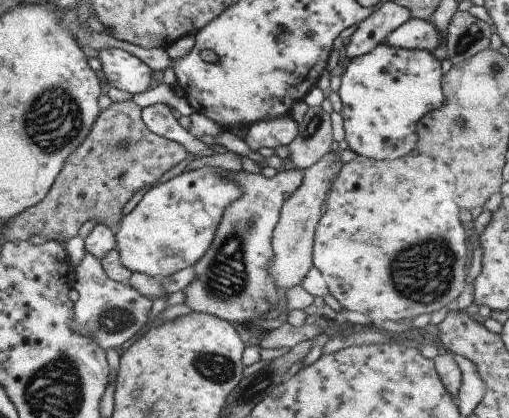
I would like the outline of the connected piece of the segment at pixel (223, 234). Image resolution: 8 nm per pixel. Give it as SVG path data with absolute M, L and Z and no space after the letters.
M239 170L224 175L224 179L236 179L236 183L244 187L244 195L228 205L215 242L193 267L196 279L182 293L186 296L185 304L192 311L215 315L235 326L250 325L252 319L265 319L261 315L275 309L279 303L276 295L278 285L268 273L276 259L273 238L286 193L294 193L304 183L304 170L282 170L271 179L260 173Z

